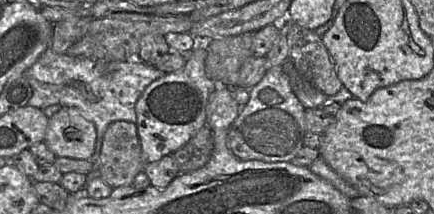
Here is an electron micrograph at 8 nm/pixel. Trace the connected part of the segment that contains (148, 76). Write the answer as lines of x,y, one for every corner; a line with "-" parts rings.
48,47
25,72
25,77
33,91
28,105
41,110
55,104
75,107
88,121
94,123
97,139
95,152
90,160
95,166
96,174
103,136
108,126
115,121
136,123
137,100
149,84
163,75
164,73
154,65
145,63
139,58
97,62
92,58
74,58
67,54
57,54

